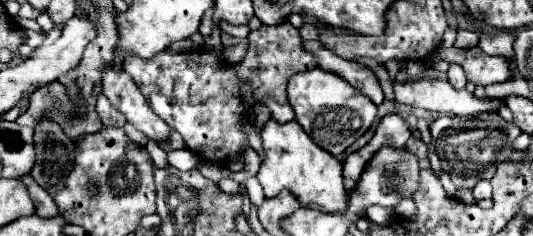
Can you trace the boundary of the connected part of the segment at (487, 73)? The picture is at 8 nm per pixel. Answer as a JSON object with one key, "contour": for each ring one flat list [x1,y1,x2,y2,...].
{"contour":[[456,46,444,48,444,50,440,50,440,58,450,64,462,66,468,82,472,82,476,86,506,82,514,76,514,72,510,72,510,64,506,58,488,56,478,46,474,46,474,48,456,48]]}

